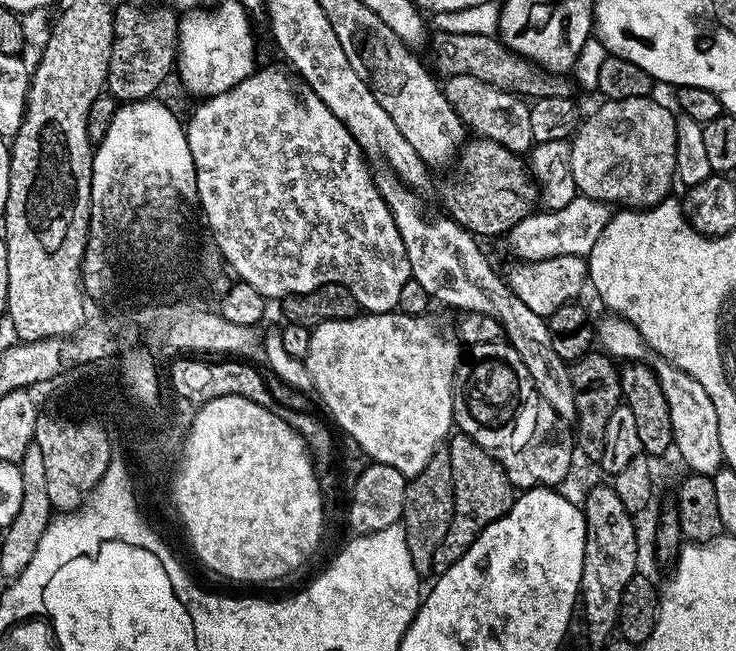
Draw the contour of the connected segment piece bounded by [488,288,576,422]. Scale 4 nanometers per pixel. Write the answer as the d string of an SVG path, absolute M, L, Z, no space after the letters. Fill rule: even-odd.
M504 288L498 298L491 302L488 314L498 319L506 335L507 343L518 350L519 357L522 358L522 362L526 363L527 370L534 378L535 386L544 400L554 407L561 420L573 421L576 416L576 407L574 406L574 390L569 376L569 365L555 353L547 319L534 313L534 310L526 306L510 288Z

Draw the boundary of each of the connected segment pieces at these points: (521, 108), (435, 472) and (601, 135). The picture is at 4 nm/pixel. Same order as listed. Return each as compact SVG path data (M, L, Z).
M470 75L447 77L442 87L460 120L469 131L474 130L475 137L496 141L517 154L527 153L533 147L535 140L530 119L532 109L523 97L508 91L500 91L492 84L471 78Z
M446 450L435 452L422 466L422 470L408 481L402 527L406 534L406 546L410 550L410 562L421 574L432 572L434 550L446 538L454 514L454 470L450 470L450 454Z
M648 96L625 100L604 100L597 112L579 121L571 137L572 173L577 189L594 200L612 206L651 206L669 199L676 176L675 146L678 121L668 108Z

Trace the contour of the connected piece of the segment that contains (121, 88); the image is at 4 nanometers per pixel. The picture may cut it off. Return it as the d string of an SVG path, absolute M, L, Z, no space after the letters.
M116 4L112 21L112 53L106 91L118 102L155 97L168 75L173 75L180 47L180 16L172 8L139 8Z

